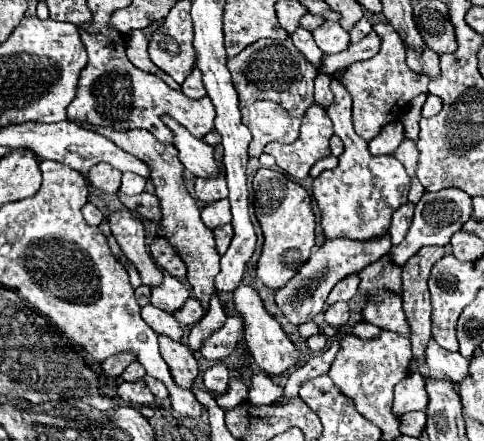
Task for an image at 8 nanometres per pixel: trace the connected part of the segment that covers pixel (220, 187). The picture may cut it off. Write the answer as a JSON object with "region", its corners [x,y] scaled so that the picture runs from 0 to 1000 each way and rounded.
{"region":[[[450,370],[455,397],[446,406],[405,406],[405,451],[417,460],[438,460],[450,451],[471,447],[471,424],[467,424],[467,383],[459,370]]]}

